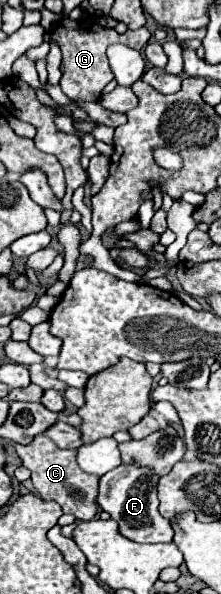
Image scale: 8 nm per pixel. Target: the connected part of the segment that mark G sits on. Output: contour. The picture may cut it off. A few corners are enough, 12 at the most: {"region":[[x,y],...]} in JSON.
{"region":[[62,19],[50,37],[62,49],[60,87],[72,101],[98,101],[114,79],[106,49],[142,49],[146,27],[120,35]]}

